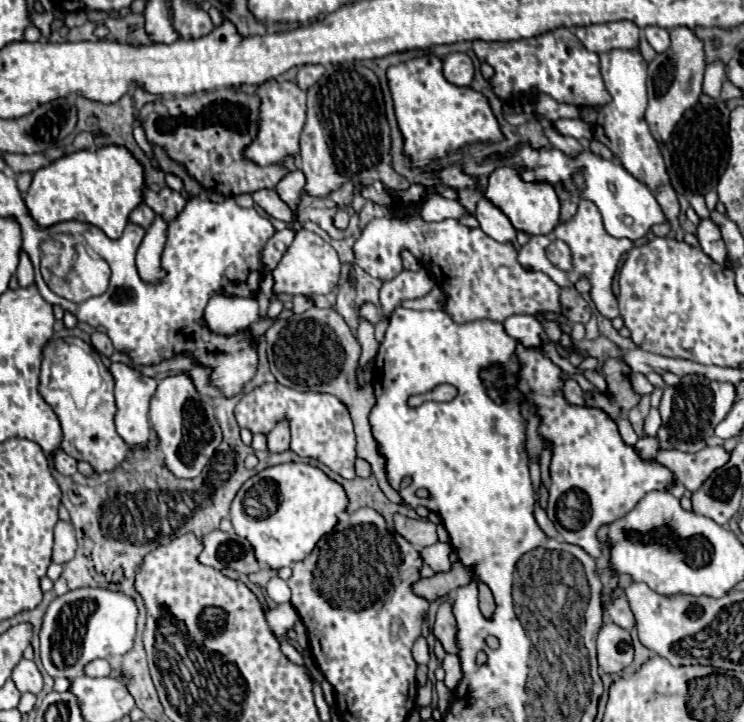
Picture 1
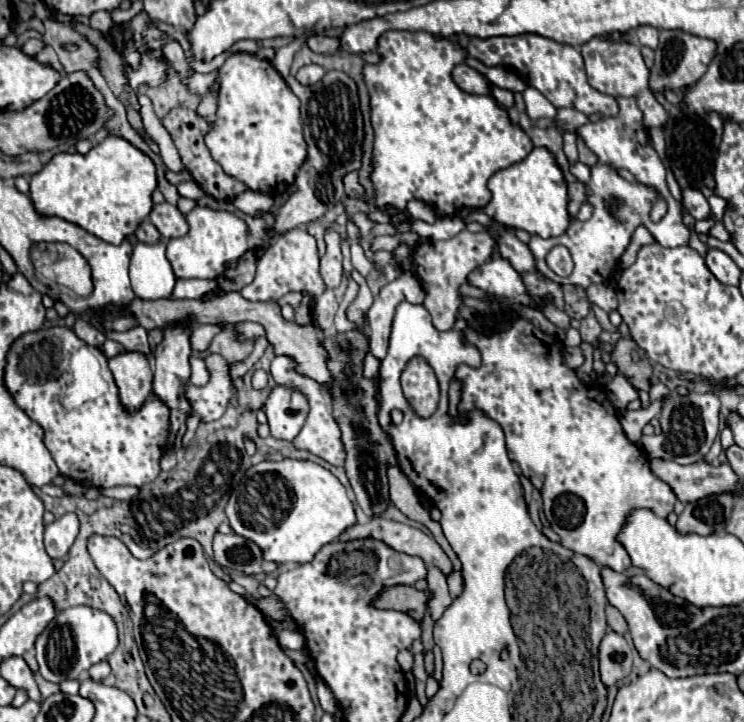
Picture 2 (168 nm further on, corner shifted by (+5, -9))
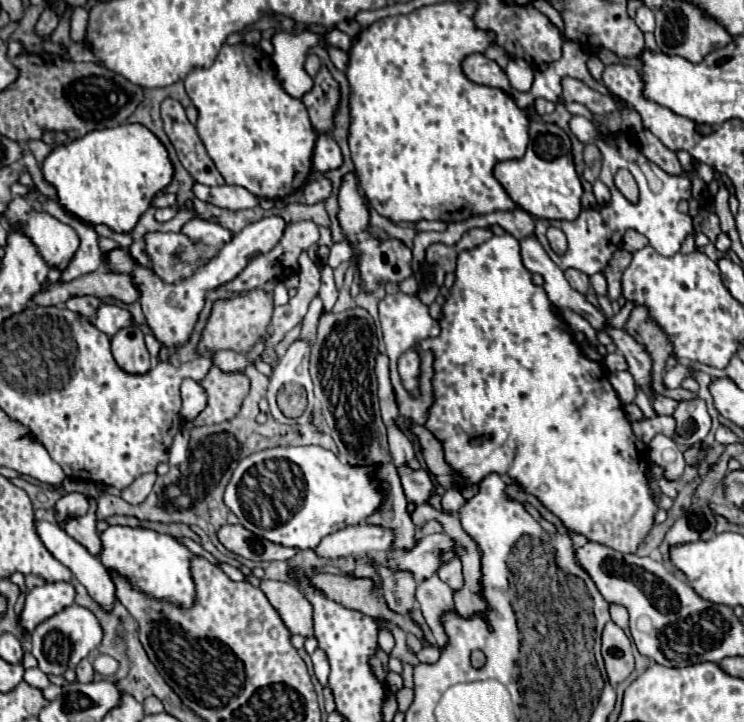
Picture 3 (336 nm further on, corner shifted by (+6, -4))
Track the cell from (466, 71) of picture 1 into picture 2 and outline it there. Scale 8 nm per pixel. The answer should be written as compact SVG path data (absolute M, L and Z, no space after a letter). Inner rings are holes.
M459 64L453 70L453 80L461 90L471 92L471 94L489 94L491 92L489 80L481 72L477 72L475 68L471 68L467 64Z

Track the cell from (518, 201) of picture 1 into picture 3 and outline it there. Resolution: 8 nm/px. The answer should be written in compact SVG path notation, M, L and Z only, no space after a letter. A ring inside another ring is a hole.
M532 121L530 123L530 147L522 159L500 161L494 167L494 177L502 183L508 197L526 213L538 219L566 219L572 221L580 213L582 185L574 171L570 137L556 125Z

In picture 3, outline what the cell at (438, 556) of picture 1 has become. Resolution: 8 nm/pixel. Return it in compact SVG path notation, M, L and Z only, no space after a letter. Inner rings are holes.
M432 575L430 579L422 581L416 591L416 599L420 603L424 619L430 625L440 649L446 645L446 633L442 631L440 615L442 615L442 611L454 611L452 593L454 591L438 575Z

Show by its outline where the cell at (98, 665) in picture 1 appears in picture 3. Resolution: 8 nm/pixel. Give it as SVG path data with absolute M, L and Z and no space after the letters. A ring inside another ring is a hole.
M96 655L92 659L92 667L100 673L100 675L114 675L118 669L118 661L112 659L110 655Z

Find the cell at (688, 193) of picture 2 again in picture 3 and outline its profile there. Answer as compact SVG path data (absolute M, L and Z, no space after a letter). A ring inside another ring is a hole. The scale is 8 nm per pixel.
M640 131L638 133L638 141L640 141L642 153L652 163L656 163L660 169L664 169L670 175L682 175L684 173L678 157L676 157L676 153L670 151L670 149L666 149L654 135L650 135L650 131Z

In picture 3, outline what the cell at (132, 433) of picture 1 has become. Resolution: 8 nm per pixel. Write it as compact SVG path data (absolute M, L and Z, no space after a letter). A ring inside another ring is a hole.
M138 325L124 327L112 337L112 355L126 373L144 375L150 371L150 353L144 345L144 333Z

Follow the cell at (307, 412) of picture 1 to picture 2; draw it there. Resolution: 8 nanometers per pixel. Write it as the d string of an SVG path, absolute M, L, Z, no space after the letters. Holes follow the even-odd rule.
M275 356L273 362L271 362L271 366L285 366L285 382L287 382L289 386L299 386L299 388L305 392L305 396L309 398L311 412L309 412L307 422L305 422L305 426L301 428L299 436L293 440L295 446L297 446L297 448L303 448L303 450L309 450L309 452L321 456L323 460L327 460L327 462L331 462L331 464L335 464L335 466L343 466L343 464L345 464L345 450L343 450L343 442L341 442L341 432L339 432L339 426L337 426L337 422L333 420L331 412L329 412L329 404L327 404L327 398L325 398L319 382L315 382L315 380L311 380L311 378L305 378L301 372L297 372L295 360L291 360L291 356Z

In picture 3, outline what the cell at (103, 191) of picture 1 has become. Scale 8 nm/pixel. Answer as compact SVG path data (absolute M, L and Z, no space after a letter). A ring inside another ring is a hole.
M118 125L90 131L70 145L60 145L42 163L44 179L54 185L60 205L86 225L106 225L116 233L136 227L152 197L172 181L172 163L164 145L142 125Z

